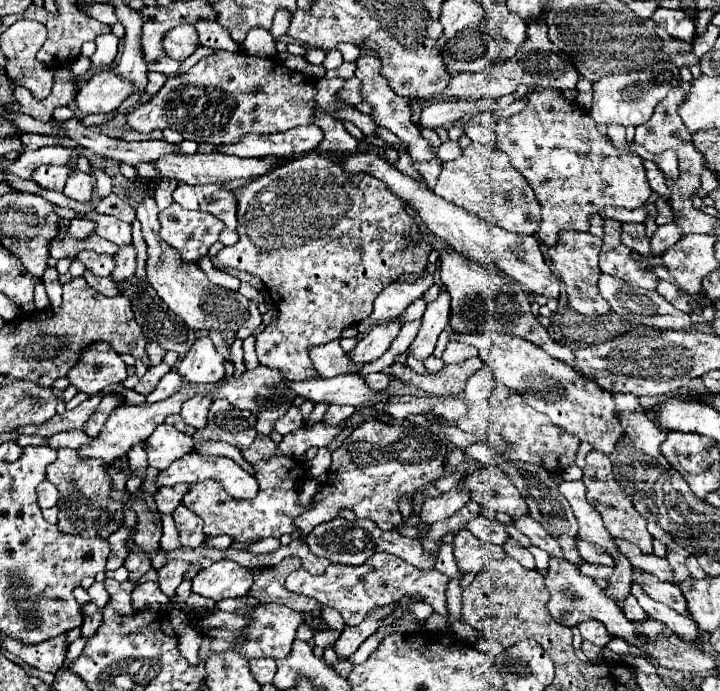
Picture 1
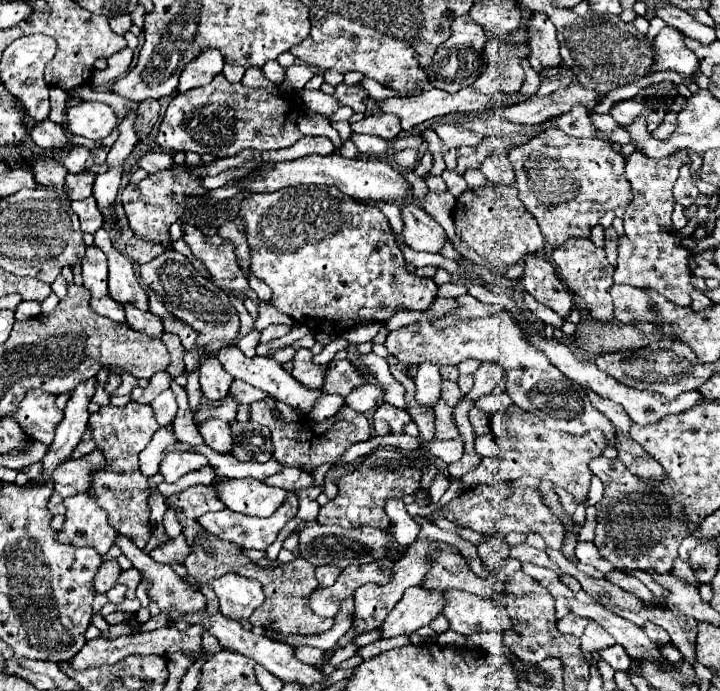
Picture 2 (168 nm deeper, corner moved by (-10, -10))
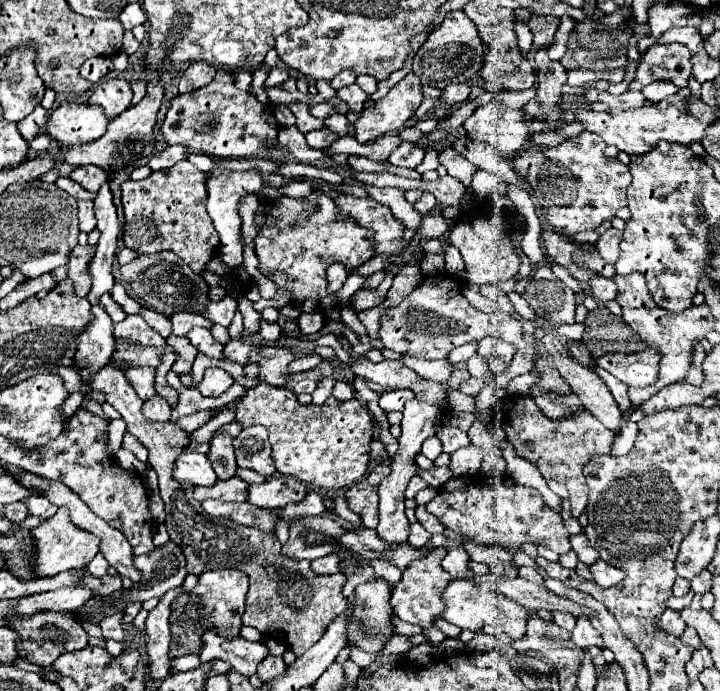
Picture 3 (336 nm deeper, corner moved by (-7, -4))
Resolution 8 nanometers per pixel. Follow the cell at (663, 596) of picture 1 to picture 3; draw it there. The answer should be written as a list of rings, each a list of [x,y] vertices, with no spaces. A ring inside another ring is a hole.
[[[605,561],[593,563],[591,571],[593,571],[593,581],[601,587],[615,587],[619,583],[619,569]]]

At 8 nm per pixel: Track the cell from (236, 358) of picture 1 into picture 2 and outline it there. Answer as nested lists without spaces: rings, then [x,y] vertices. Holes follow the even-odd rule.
[[[253,330],[252,333],[248,333],[246,337],[242,337],[236,347],[238,347],[246,357],[256,357],[256,347],[258,347],[258,343],[260,343],[260,333]]]

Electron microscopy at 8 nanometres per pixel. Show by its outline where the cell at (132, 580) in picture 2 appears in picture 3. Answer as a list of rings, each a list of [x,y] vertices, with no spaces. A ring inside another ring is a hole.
[[[119,573],[117,575],[105,575],[101,579],[97,579],[93,575],[87,575],[87,577],[81,579],[81,585],[89,585],[95,595],[99,595],[99,593],[101,595],[111,595],[111,593],[121,589],[121,579],[123,577]]]

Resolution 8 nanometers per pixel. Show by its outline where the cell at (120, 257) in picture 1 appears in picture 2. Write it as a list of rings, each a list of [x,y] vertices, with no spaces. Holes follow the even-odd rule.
[[[126,305],[126,323],[134,331],[146,333],[150,339],[160,339],[164,335],[164,325],[158,317],[154,317],[150,311],[142,313],[142,311],[134,309],[132,305]]]

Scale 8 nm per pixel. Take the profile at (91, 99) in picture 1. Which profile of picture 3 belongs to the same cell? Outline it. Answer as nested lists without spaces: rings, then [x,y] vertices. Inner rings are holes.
[[[65,103],[49,115],[47,133],[59,141],[59,145],[87,143],[105,135],[109,121],[101,105]]]

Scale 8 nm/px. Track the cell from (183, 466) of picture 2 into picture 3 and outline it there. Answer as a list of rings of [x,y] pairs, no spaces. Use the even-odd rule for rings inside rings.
[[[183,451],[175,461],[173,479],[191,485],[213,485],[217,481],[217,473],[213,471],[205,453]]]

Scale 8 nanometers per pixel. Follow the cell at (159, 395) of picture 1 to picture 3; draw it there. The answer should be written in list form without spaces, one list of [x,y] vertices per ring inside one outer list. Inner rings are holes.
[[[155,395],[155,397],[151,397],[151,399],[147,399],[143,403],[143,415],[149,421],[169,421],[169,417],[171,417],[171,405],[167,403],[165,397]]]

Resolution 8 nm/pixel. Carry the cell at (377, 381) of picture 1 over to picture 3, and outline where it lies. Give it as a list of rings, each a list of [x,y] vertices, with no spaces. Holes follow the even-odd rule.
[[[337,381],[335,387],[333,387],[333,395],[335,395],[337,399],[345,401],[345,399],[355,397],[355,389],[353,389],[349,383],[345,383],[345,381]]]

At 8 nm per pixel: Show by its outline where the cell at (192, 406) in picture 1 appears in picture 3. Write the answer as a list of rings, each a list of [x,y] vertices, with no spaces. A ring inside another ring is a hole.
[[[215,433],[209,441],[209,453],[207,453],[215,473],[219,479],[229,479],[235,475],[237,463],[233,453],[233,439],[229,433]]]

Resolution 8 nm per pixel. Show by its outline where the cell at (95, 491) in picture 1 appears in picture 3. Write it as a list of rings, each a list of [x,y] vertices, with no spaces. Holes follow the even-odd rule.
[[[61,507],[49,521],[35,527],[31,533],[37,539],[37,565],[35,565],[37,577],[53,577],[67,569],[79,569],[83,565],[87,565],[99,553],[101,539],[95,537],[93,533],[73,525],[67,507]]]

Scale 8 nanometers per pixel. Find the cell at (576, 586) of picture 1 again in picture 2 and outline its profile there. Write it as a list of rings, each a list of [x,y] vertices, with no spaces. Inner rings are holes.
[[[572,613],[558,621],[558,629],[560,629],[560,633],[576,635],[576,637],[580,637],[580,635],[584,633],[584,627],[586,627],[586,625],[588,625],[588,619],[576,617],[576,615],[572,615]]]

